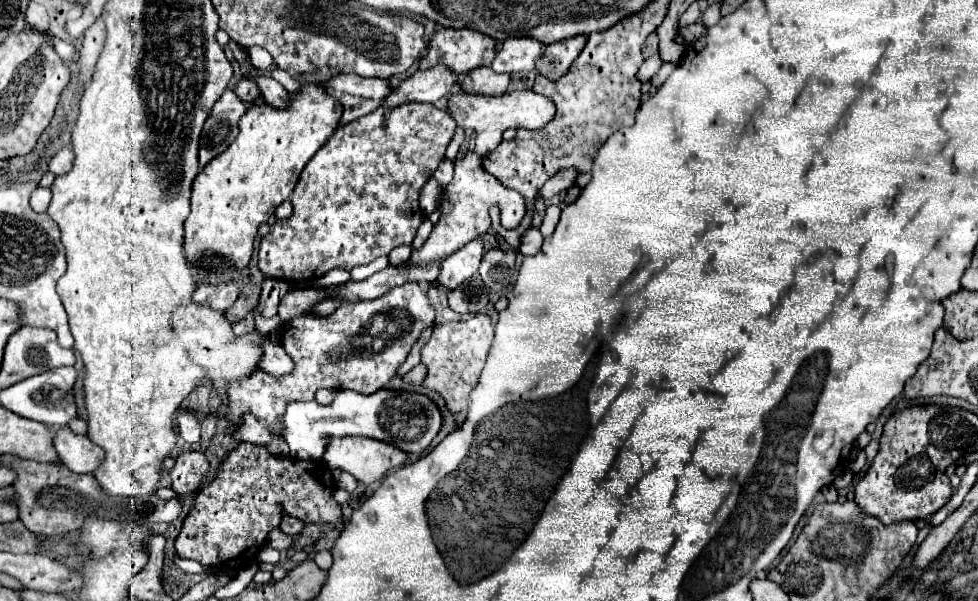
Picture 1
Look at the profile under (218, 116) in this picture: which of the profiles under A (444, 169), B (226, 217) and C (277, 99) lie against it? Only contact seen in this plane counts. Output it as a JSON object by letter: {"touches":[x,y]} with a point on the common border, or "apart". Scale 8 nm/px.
{"A":"apart","B":{"touches":[230,143]},"C":"apart"}

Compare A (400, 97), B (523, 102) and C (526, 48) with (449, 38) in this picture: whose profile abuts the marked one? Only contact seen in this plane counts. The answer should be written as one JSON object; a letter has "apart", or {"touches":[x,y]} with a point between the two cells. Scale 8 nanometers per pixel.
{"A":{"touches":[443,65]},"B":"apart","C":{"touches":[494,55]}}

